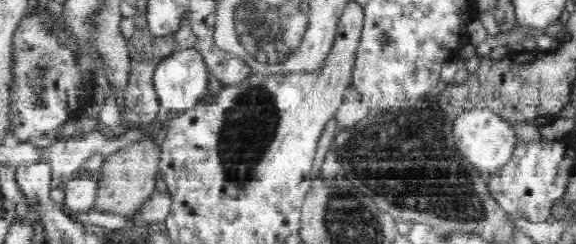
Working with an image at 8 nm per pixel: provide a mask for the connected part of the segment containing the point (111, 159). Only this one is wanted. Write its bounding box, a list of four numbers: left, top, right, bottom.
[92,140,160,219]

